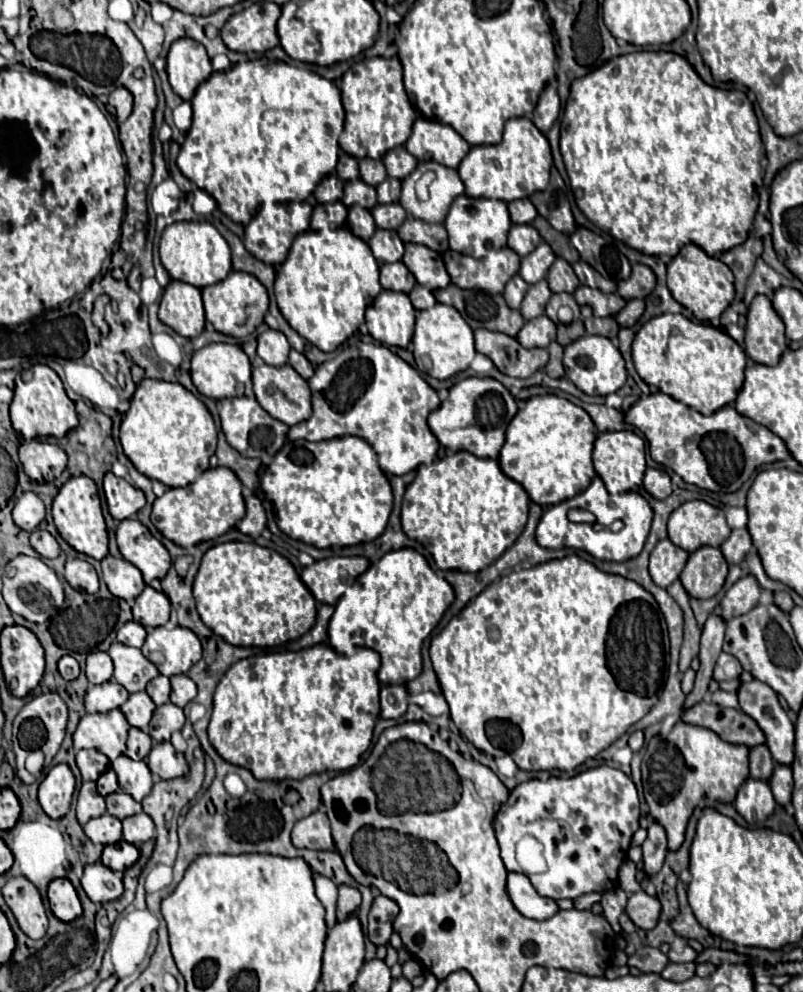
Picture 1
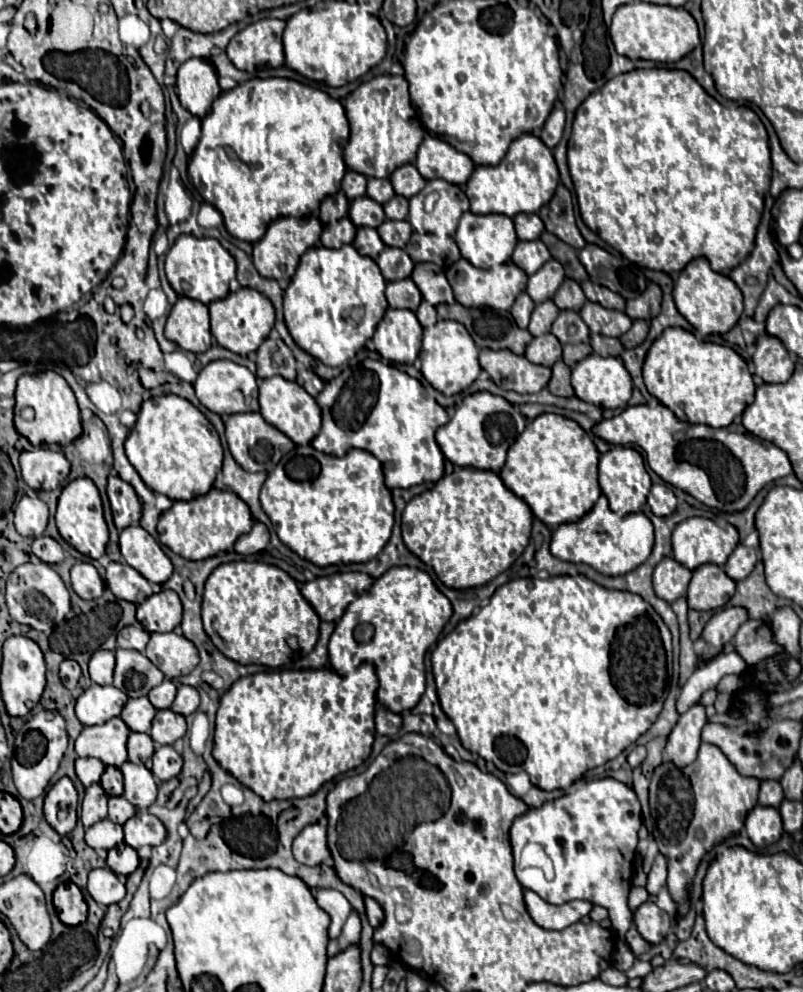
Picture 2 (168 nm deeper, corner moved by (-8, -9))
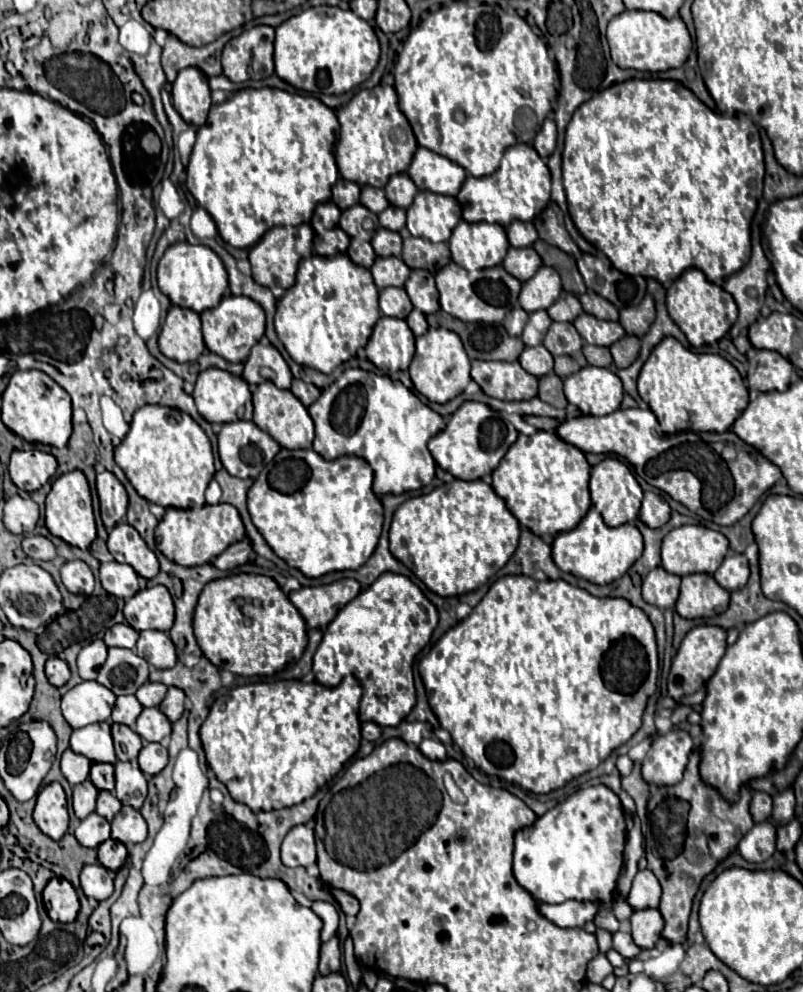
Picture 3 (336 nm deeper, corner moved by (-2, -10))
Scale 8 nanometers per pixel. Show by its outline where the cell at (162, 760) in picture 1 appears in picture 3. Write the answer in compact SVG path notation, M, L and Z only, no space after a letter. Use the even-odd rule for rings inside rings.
M145 743L139 751L139 767L147 775L157 775L167 765L167 749L159 743Z

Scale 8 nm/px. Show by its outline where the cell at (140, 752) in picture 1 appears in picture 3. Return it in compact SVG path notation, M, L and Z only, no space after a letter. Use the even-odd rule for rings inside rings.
M111 723L111 735L113 735L117 757L121 761L135 761L139 749L143 747L143 739L133 729L119 723Z

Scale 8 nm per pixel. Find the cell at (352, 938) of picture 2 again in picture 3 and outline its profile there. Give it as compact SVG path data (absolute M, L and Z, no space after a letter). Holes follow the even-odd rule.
M333 937L333 939L329 939L327 943L321 945L319 975L339 973L339 969L341 969L341 951L339 951L339 941L337 941L337 937Z

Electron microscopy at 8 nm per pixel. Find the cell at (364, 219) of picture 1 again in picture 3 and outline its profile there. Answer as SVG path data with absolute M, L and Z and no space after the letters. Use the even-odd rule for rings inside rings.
M357 237L351 239L351 245L349 245L349 249L347 249L347 255L349 255L349 259L351 259L353 263L357 263L357 265L361 265L361 267L365 267L365 269L369 269L369 267L373 265L373 261L375 261L373 247L371 247L367 241L359 241Z

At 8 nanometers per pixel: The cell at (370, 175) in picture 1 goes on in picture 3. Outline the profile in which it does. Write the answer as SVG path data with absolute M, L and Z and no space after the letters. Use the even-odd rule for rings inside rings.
M365 185L365 187L361 187L361 205L365 205L373 213L381 213L383 209L389 207L389 201L387 201L383 189Z

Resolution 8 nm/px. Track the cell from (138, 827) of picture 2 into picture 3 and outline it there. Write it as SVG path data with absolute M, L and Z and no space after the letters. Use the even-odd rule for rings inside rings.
M123 805L111 821L111 837L125 845L141 843L147 837L147 823L139 811L131 809L131 805Z

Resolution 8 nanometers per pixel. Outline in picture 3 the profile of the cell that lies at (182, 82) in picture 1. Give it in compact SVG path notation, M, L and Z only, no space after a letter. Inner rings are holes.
M183 69L171 89L173 107L177 113L195 127L201 127L207 121L211 107L211 89L207 79L199 69Z

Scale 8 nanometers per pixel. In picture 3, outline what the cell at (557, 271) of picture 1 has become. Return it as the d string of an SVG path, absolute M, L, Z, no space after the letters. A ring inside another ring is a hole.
M563 291L563 297L559 297L559 301L555 301L555 305L551 305L551 309L547 309L551 321L569 321L573 323L581 313L581 303L575 295L571 293L565 293Z

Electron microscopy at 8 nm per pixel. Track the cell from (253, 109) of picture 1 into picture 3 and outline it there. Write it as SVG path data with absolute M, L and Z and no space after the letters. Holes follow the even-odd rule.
M243 89L225 103L213 105L207 123L197 131L197 141L187 165L187 189L215 221L225 243L251 249L271 227L309 225L317 203L331 199L331 187L339 173L335 165L335 139L339 121L327 105L309 95L293 95L281 89Z

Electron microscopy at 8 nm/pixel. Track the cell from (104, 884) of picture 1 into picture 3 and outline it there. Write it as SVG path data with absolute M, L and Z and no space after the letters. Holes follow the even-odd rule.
M99 863L85 865L85 869L81 871L81 887L85 889L87 897L103 901L113 893L113 877L109 869L105 869Z

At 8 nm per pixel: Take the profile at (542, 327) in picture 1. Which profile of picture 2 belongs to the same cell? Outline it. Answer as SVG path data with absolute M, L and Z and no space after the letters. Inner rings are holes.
M543 334L533 338L527 344L525 350L527 360L531 360L533 364L541 364L541 366L553 366L557 360L561 360L561 342L557 340L557 336L553 334Z

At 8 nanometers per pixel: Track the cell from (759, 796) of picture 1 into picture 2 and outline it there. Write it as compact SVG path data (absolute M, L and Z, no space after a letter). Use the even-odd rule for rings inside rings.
M757 804L745 818L745 828L755 846L773 844L783 834L783 822L779 810L773 806Z

